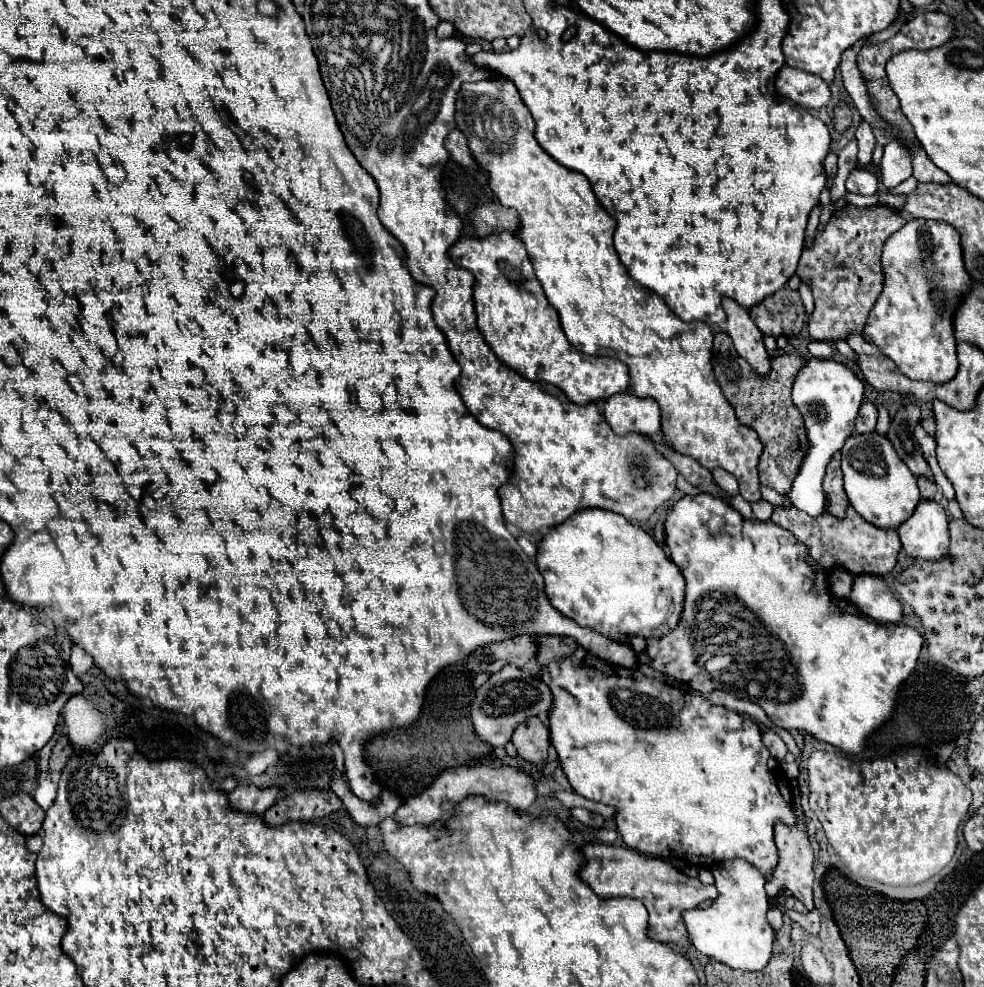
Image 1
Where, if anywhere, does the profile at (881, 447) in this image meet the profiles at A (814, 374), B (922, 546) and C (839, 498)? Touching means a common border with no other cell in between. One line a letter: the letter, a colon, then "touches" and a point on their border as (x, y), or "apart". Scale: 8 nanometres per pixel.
A: touches (844, 442)
B: touches (910, 516)
C: touches (842, 479)

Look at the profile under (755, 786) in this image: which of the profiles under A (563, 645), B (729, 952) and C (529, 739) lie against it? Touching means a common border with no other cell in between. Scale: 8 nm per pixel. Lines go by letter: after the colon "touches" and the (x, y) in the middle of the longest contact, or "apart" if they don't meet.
A: touches (562, 659)
B: touches (743, 860)
C: touches (549, 733)

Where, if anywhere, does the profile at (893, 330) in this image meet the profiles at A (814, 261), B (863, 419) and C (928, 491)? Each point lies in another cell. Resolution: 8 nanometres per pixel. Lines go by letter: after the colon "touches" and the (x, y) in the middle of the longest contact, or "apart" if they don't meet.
A: touches (883, 274)
B: apart
C: apart

